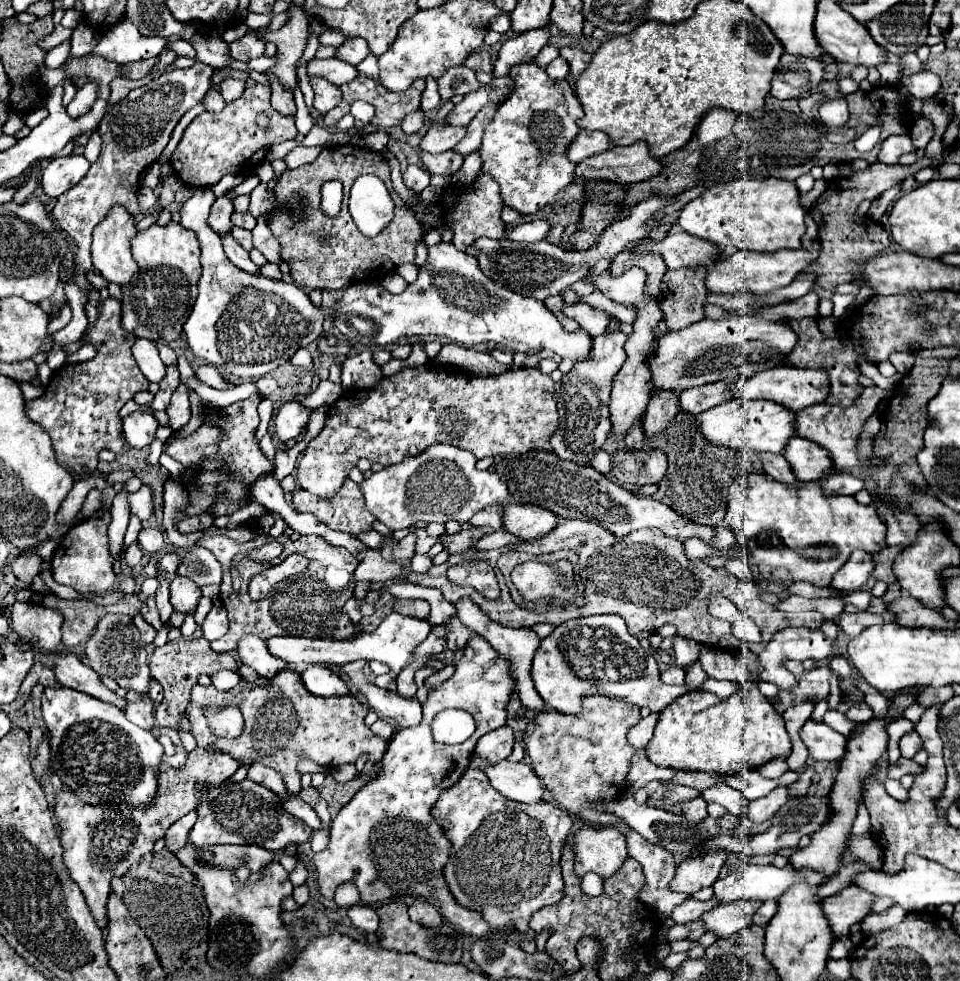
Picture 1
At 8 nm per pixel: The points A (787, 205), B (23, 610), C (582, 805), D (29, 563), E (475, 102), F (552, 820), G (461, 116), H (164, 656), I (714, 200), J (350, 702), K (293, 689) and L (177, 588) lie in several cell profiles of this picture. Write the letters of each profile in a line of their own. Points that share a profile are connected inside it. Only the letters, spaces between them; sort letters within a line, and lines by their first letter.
A I
B
C
D
E G
F
H
J K
L

